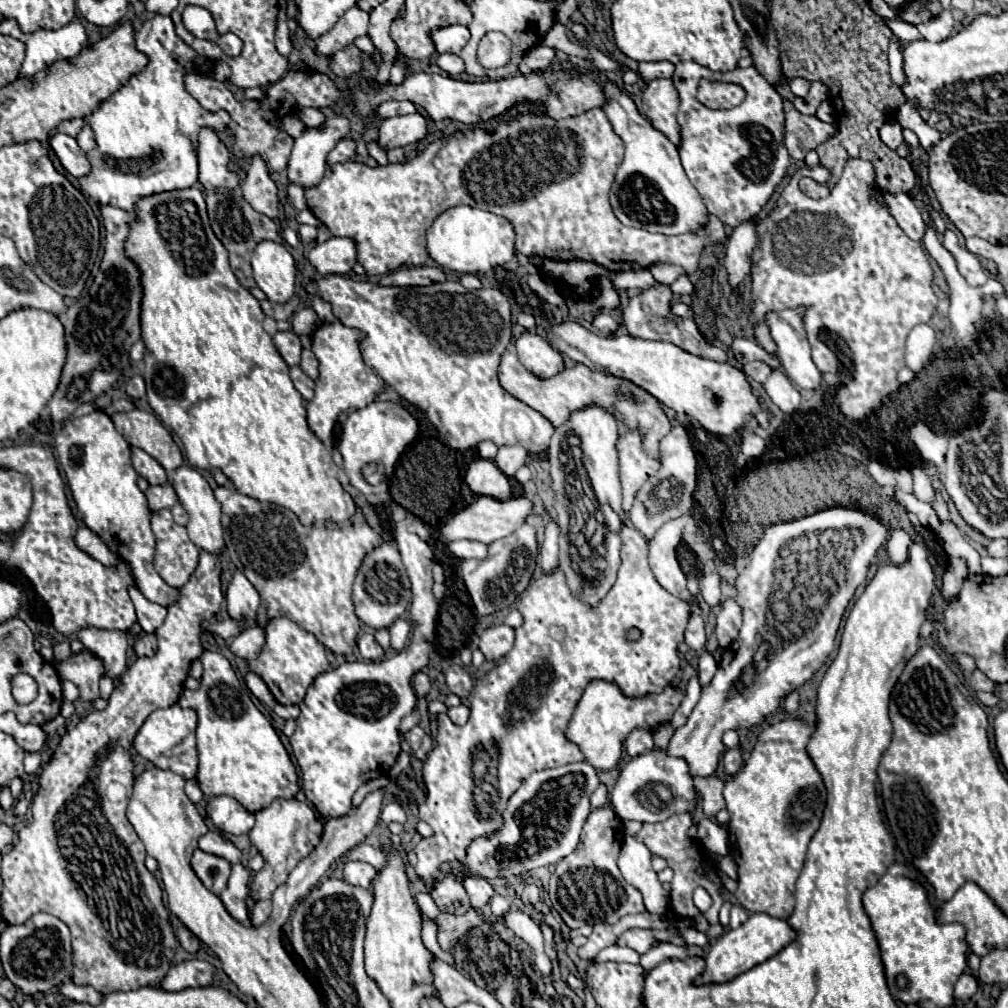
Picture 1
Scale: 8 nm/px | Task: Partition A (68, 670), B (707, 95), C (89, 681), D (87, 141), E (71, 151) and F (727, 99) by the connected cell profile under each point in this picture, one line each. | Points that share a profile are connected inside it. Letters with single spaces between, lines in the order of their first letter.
A C
B F
D
E

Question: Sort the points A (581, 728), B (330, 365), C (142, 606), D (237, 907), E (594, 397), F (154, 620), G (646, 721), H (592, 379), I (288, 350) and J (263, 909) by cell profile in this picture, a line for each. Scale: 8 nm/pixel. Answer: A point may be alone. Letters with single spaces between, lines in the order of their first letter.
A G
B
C F
D
E H
I
J

